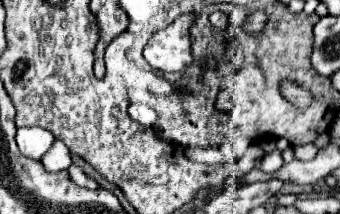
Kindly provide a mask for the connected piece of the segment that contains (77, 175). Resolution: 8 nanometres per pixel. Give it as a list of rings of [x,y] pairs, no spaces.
[[[70,166],[70,168],[68,168],[68,174],[70,174],[70,178],[74,180],[74,184],[78,184],[78,186],[84,186],[84,188],[88,188],[88,190],[96,190],[96,188],[98,188],[98,184],[96,184],[92,178],[88,178],[78,166]]]

